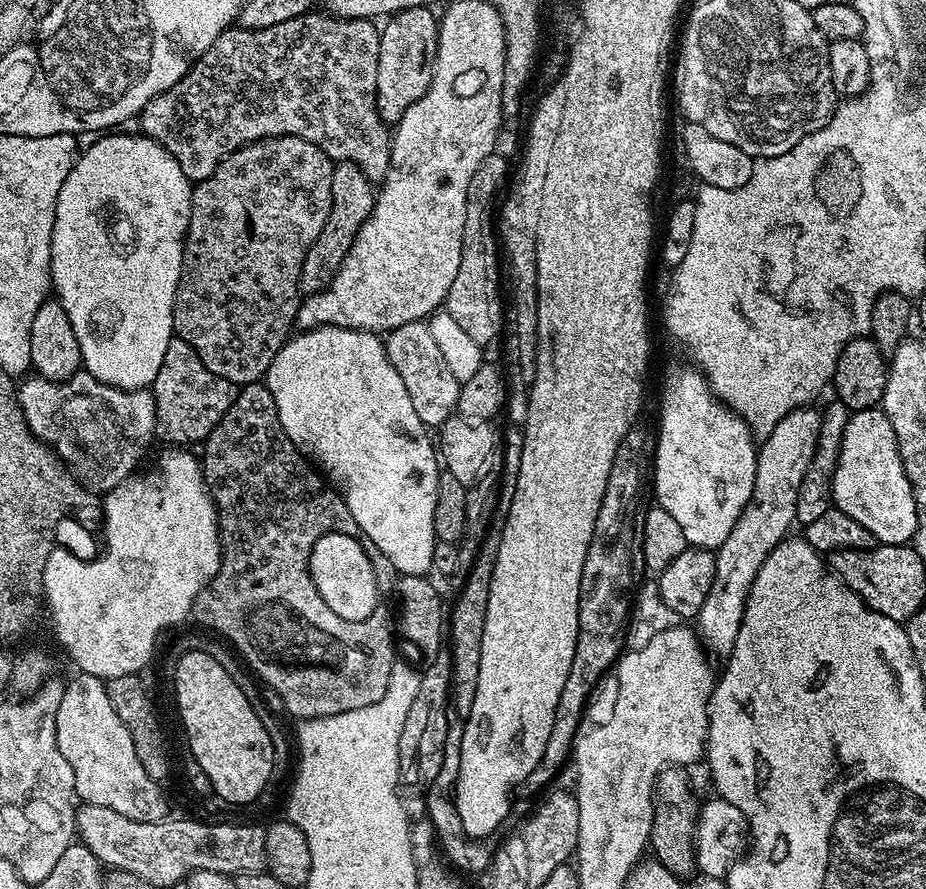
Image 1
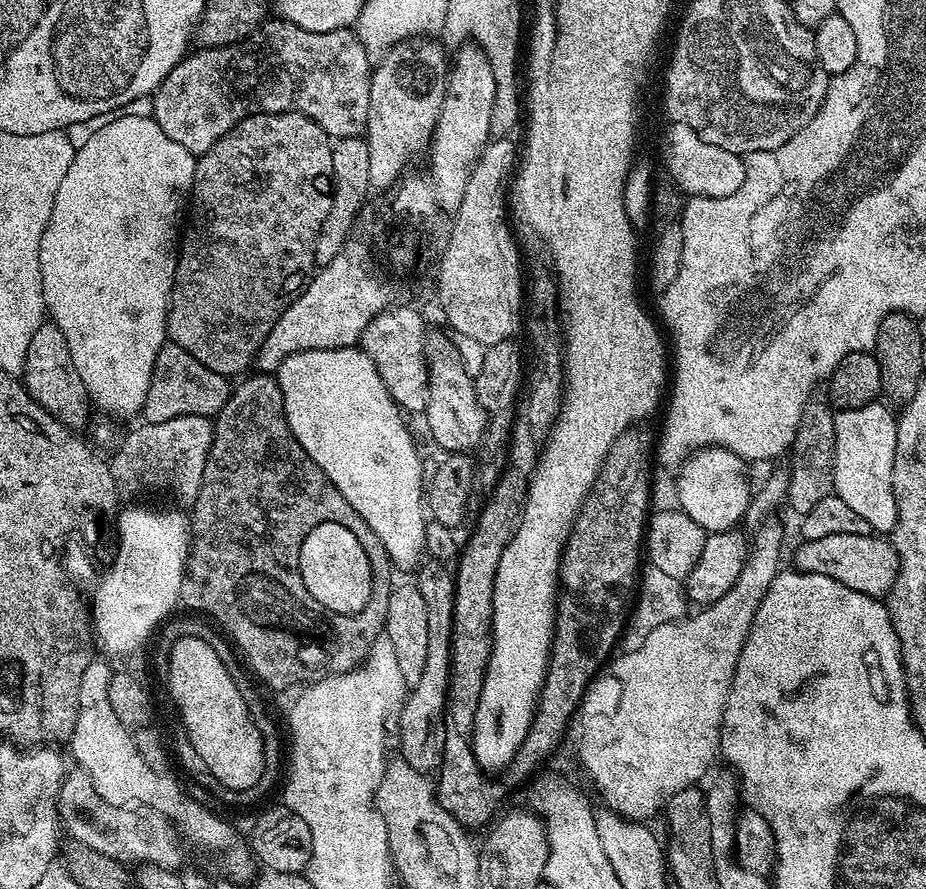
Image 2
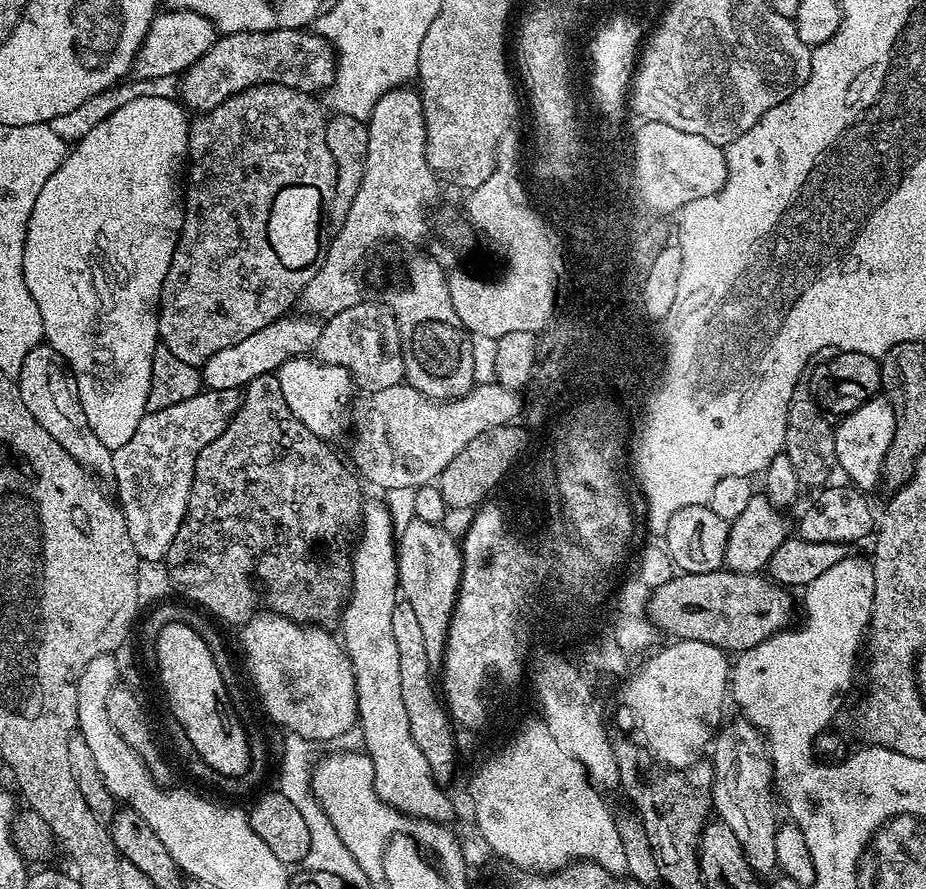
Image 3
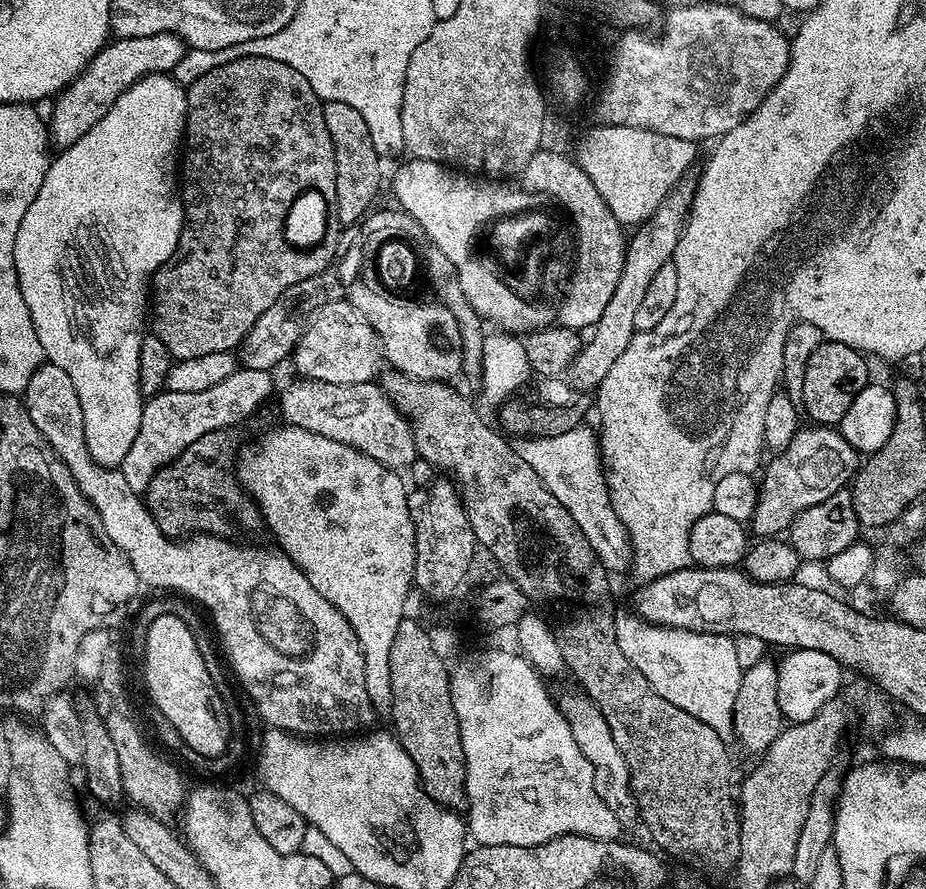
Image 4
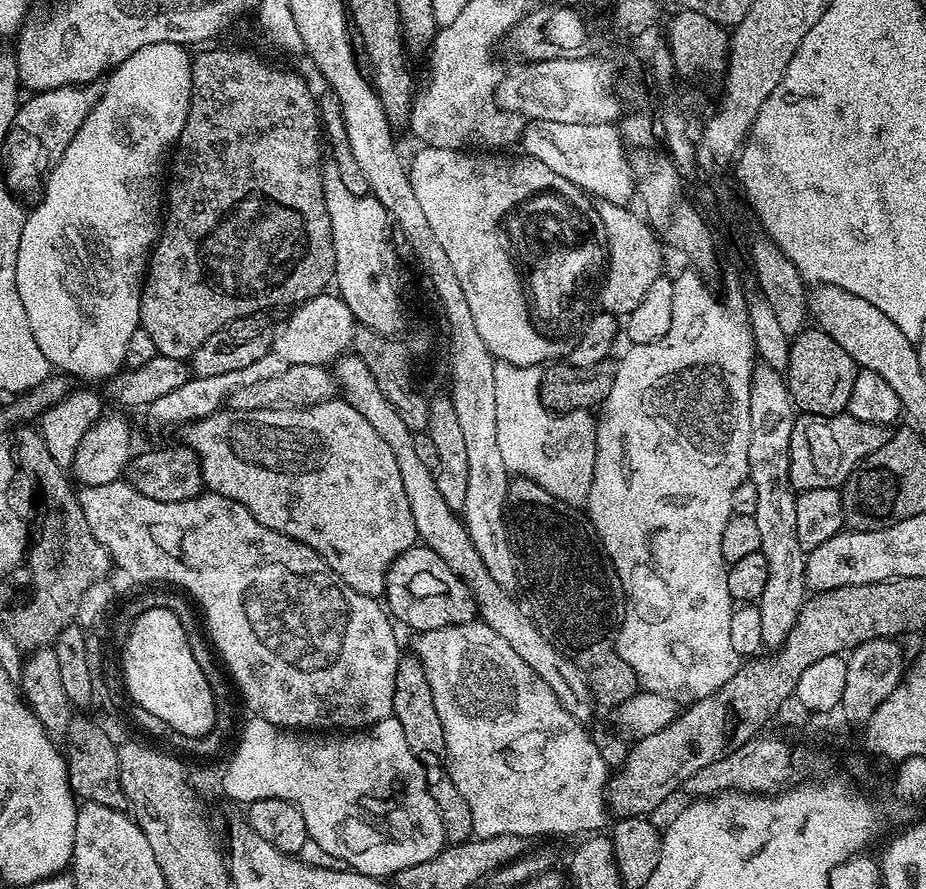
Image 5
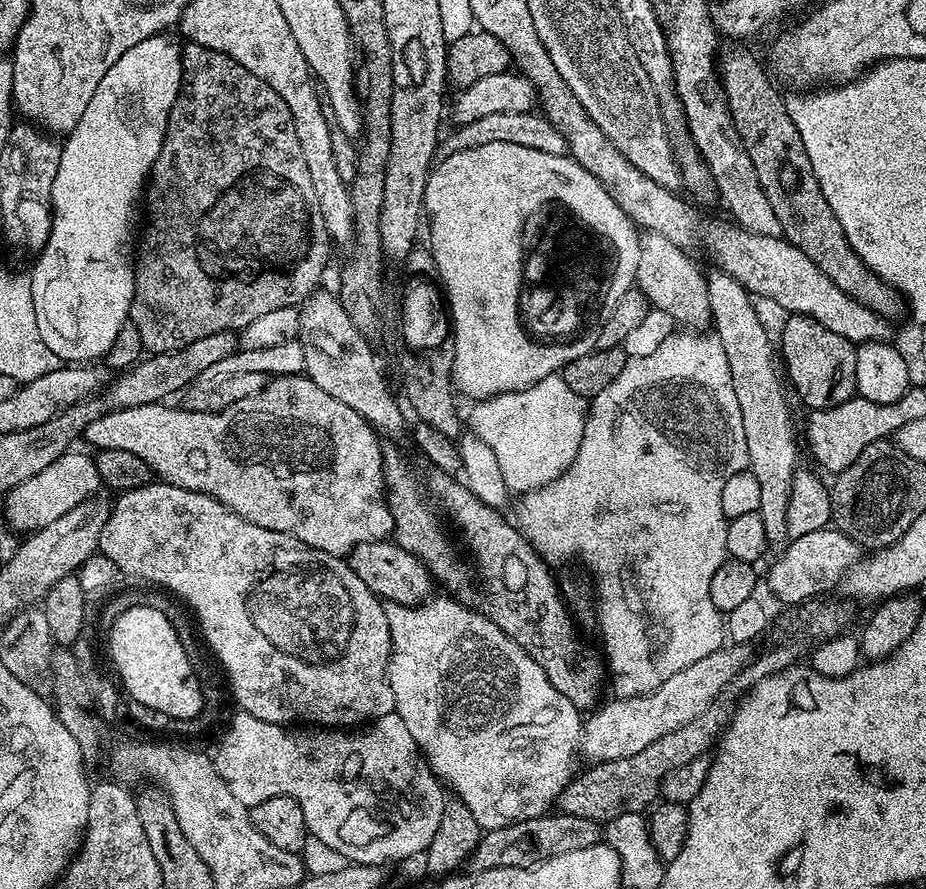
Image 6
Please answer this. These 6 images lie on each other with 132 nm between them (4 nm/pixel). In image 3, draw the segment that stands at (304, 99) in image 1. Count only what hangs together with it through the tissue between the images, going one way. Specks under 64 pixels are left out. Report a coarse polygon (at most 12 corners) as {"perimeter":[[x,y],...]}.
{"perimeter":[[315,31],[229,32],[183,73],[203,114],[259,84],[320,94],[336,49]]}

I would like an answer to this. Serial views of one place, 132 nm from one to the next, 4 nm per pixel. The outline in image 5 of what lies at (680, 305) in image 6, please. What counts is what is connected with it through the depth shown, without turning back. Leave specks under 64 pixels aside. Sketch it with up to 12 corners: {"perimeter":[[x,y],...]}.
{"perimeter":[[595,206],[606,241],[603,311],[624,318],[665,271],[639,211]]}

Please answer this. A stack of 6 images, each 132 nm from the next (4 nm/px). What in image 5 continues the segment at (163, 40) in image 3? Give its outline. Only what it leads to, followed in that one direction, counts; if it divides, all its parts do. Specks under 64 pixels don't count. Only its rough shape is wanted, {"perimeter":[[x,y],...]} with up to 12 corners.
{"perimeter":[[96,82],[17,107],[2,178],[29,202],[100,100]]}

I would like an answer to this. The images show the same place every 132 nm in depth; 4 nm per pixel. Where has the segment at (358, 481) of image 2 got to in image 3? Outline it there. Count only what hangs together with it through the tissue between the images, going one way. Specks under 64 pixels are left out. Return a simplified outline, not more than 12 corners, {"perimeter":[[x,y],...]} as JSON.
{"perimeter":[[308,356],[275,375],[306,430],[333,438],[353,399],[345,368]]}

